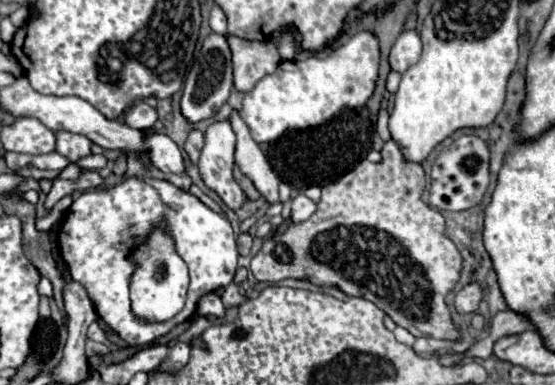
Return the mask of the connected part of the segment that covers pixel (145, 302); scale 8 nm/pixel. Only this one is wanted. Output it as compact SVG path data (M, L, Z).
M153 231L147 245L139 247L133 253L133 259L137 261L139 269L135 271L135 277L131 279L131 309L133 315L141 321L149 323L163 323L173 319L185 305L185 293L189 287L189 273L183 259L175 253L171 237L167 237L163 231Z

